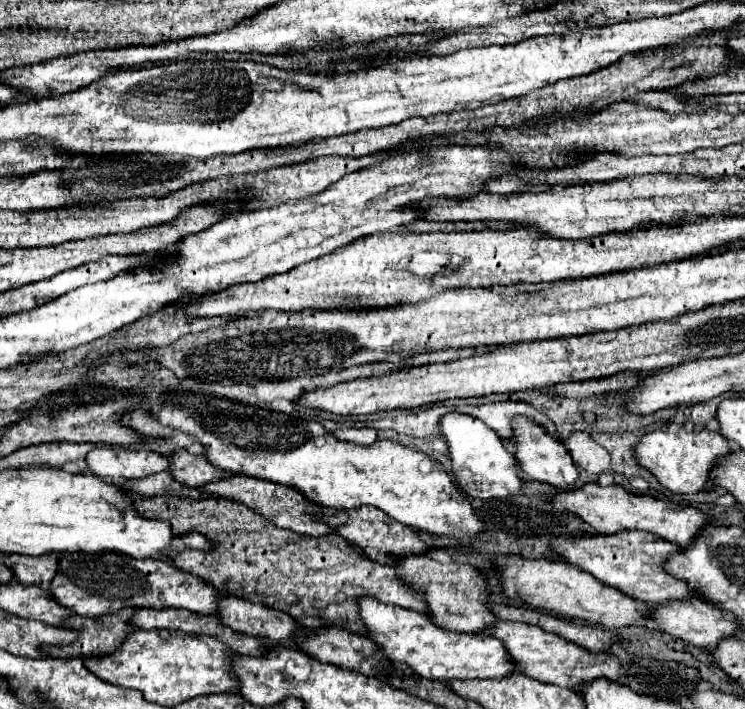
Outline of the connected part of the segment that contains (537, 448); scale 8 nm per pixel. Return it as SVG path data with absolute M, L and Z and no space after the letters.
M515 418L513 420L513 428L515 428L515 448L517 448L517 462L523 474L527 474L531 480L537 482L545 482L549 486L553 486L555 490L567 490L573 488L573 484L579 478L579 470L569 454L569 450L565 448L565 444L553 436L549 436L543 428L535 426L531 420L527 418Z

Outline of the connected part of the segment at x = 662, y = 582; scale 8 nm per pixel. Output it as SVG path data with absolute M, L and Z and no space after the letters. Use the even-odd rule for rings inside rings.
M623 530L623 534L587 536L579 538L579 542L559 538L559 542L555 542L555 550L573 566L579 566L581 570L593 574L597 580L615 586L627 596L647 604L665 604L673 600L689 600L691 596L695 596L695 592L689 588L685 580L675 578L665 570L665 562L671 556L679 554L681 548L671 542L665 542L655 534Z

